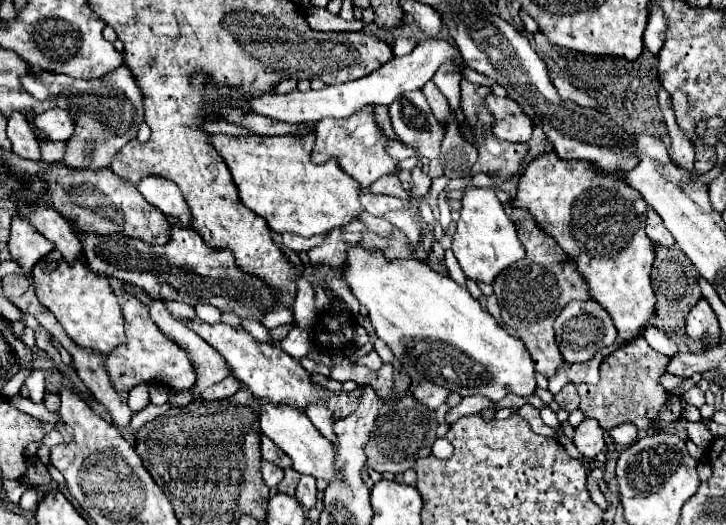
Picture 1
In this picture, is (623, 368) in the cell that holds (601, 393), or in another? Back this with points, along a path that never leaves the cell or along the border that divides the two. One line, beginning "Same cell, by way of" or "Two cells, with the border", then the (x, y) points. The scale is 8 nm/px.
Same cell, by way of (613, 382)

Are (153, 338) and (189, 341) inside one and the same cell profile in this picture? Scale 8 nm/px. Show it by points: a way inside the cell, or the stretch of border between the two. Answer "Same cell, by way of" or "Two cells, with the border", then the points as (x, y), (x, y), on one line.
Two cells, with the border (147, 305), (154, 324), (158, 326), (162, 334), (176, 342), (176, 344), (179, 344), (180, 348), (186, 351), (197, 374), (195, 385)

